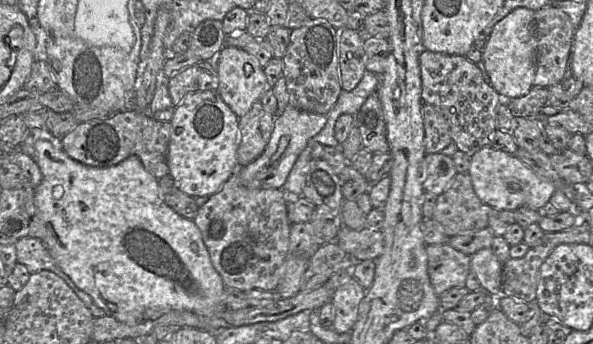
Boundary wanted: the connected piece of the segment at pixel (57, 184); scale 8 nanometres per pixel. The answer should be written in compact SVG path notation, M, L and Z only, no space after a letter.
M36 139L35 149L36 163L42 173L42 181L35 189L35 204L46 228L46 236L44 234L44 239L41 240L61 270L72 279L78 288L86 292L107 315L127 324L136 324L142 320L142 315L146 310L152 308L185 310L203 316L212 316L221 310L229 310L222 305L225 285L211 262L199 228L193 220L180 216L164 203L160 195L158 179L144 168L137 156L132 155L114 166L94 167L73 160L63 150L56 149L47 140Z

